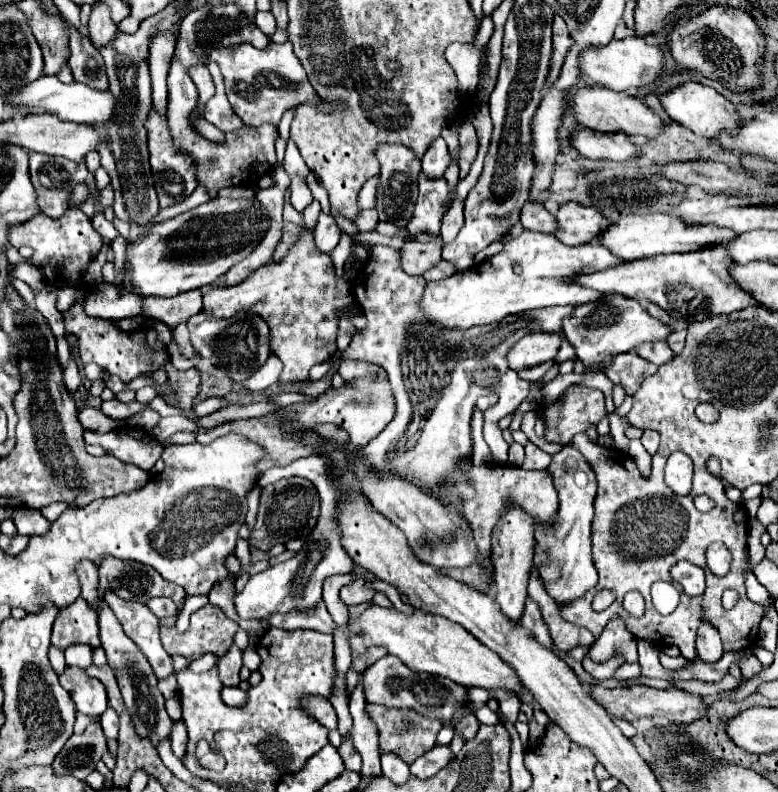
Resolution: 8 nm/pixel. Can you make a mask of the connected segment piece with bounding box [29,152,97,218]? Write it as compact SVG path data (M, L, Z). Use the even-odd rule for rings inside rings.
M33 152L29 156L29 168L31 168L31 182L33 182L35 192L37 192L37 204L39 204L41 212L51 216L51 218L59 218L69 210L69 206L71 206L69 198L71 198L71 192L77 184L85 184L89 188L89 196L97 190L95 178L87 170L85 164L73 164L71 160L65 160L65 158L45 156L45 154L35 154Z

